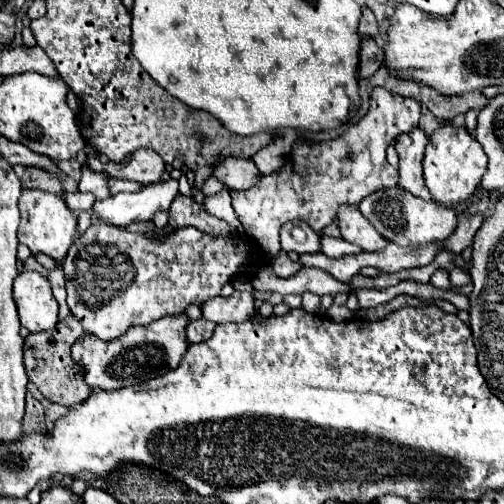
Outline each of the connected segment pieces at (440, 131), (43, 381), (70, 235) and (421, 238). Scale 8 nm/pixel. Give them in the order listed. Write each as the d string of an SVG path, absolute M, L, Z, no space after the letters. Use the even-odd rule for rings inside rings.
M451 121L443 123L429 137L429 145L425 149L423 159L423 177L431 197L443 205L465 201L469 195L477 191L479 179L487 171L487 155L483 147L469 135L465 127L455 127Z
M69 317L61 323L57 323L57 327L53 327L51 331L29 333L25 337L27 377L43 393L43 397L47 397L49 401L53 401L57 405L77 407L91 393L91 387L87 387L87 383L83 383L83 371L79 371L79 365L69 355L69 347L77 339L81 339L81 335L85 335L85 329L81 327L81 323L75 317ZM65 339L71 339L71 345L67 345Z
M23 189L19 197L19 209L21 209L21 225L17 231L19 243L27 245L31 249L31 255L45 253L61 261L67 255L73 239L77 237L77 217L67 209L63 197L41 189Z
M401 187L373 191L371 195L363 197L363 201L359 203L359 209L365 215L365 219L383 237L389 237L391 241L395 241L397 245L403 245L403 247L409 247L409 245L417 247L419 243L431 243L431 239L447 239L447 235L451 235L451 231L455 229L455 219L457 219L457 215L453 211L449 211L447 207L443 207L439 203L423 201L423 199L403 191Z

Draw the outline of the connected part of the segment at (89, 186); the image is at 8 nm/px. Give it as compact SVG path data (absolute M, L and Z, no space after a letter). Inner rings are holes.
M83 165L83 175L81 175L81 181L79 181L79 191L89 191L97 199L107 199L109 193L111 193L107 189L107 181L109 181L107 173L93 173L93 171L87 169L87 165Z

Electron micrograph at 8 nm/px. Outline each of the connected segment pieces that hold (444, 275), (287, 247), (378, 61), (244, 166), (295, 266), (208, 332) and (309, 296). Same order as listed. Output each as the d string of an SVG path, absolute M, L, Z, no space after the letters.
M437 269L431 275L431 285L439 287L439 289L451 289L451 281L449 281L449 273L445 269Z
M305 221L285 223L280 230L280 244L283 251L301 253L317 253L321 251L321 235L315 233Z
M365 37L359 49L359 79L371 77L383 65L383 53L373 39Z
M225 159L215 167L213 175L229 189L237 189L237 191L251 189L261 179L261 173L253 163L253 159Z
M281 251L279 257L273 261L273 269L275 269L275 273L277 273L279 277L283 277L283 279L295 275L295 273L299 271L299 267L301 267L301 263L299 263L299 261L297 261L297 263L289 261L287 253L283 253L283 251Z
M197 319L197 321L189 321L187 325L187 343L193 345L193 343L203 343L205 339L209 339L213 335L213 329L215 329L215 323L207 321L207 319Z
M305 293L301 309L307 311L307 313L311 313L311 315L319 315L321 313L321 297L317 297L313 293Z

